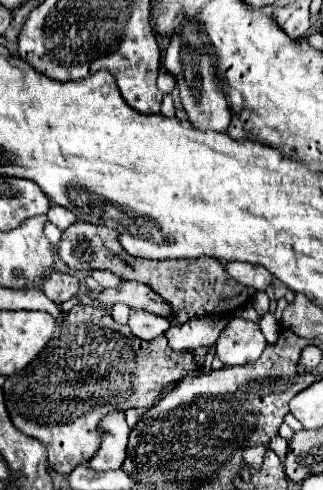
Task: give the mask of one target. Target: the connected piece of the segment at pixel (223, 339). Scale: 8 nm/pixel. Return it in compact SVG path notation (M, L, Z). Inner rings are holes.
M231 318L215 342L215 352L225 366L241 366L255 362L265 346L267 340L255 322Z

